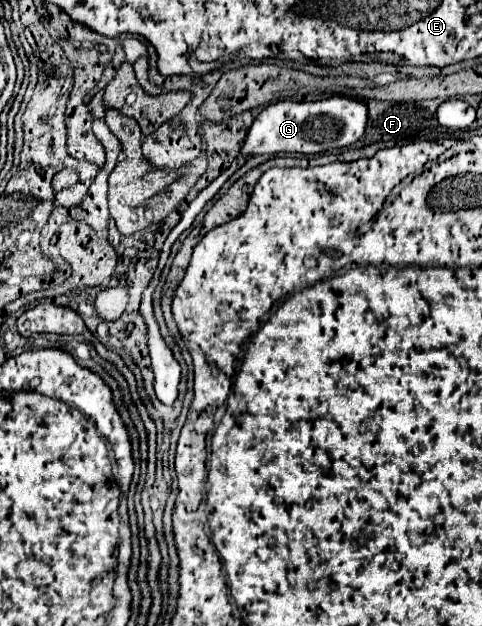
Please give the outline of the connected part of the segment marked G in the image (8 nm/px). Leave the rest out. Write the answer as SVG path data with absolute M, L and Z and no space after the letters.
M332 96L312 102L292 102L280 100L266 106L254 120L240 156L256 154L282 154L282 152L302 152L302 154L324 154L336 148L350 146L364 136L368 122L368 106L360 100L346 96Z

